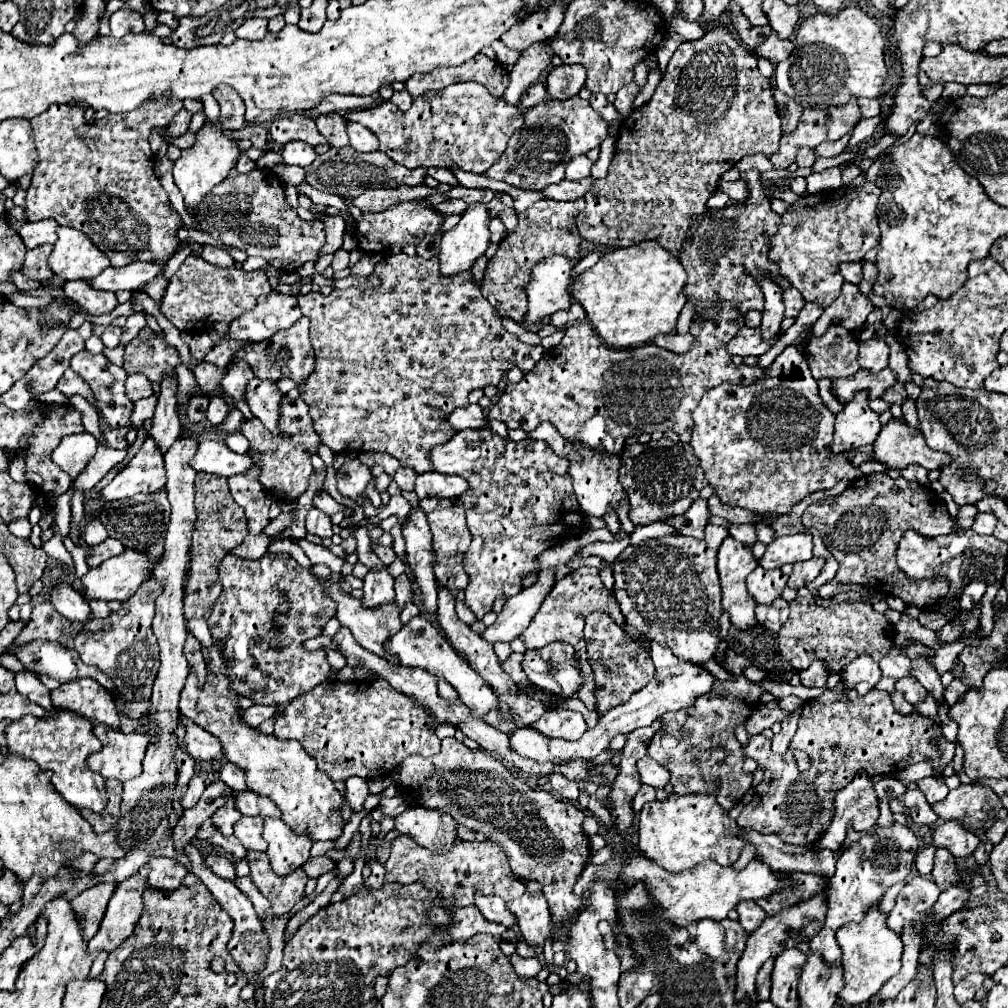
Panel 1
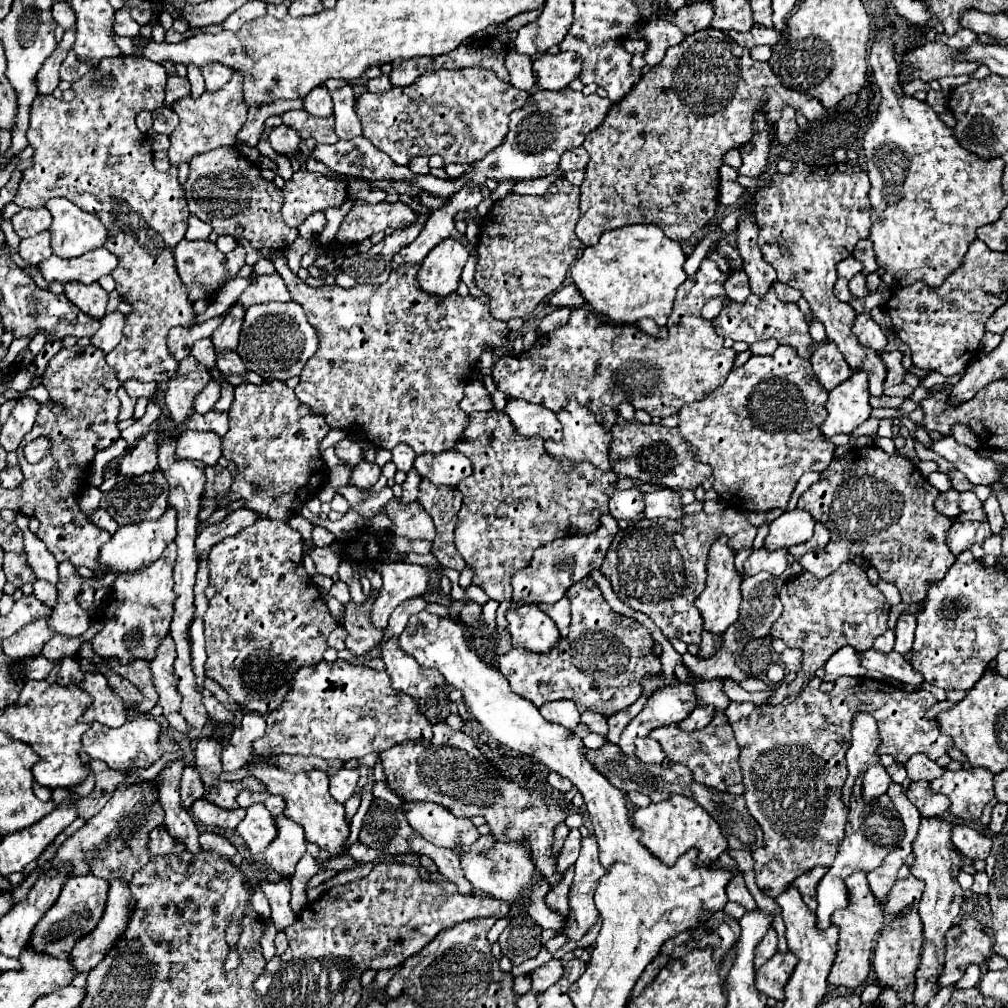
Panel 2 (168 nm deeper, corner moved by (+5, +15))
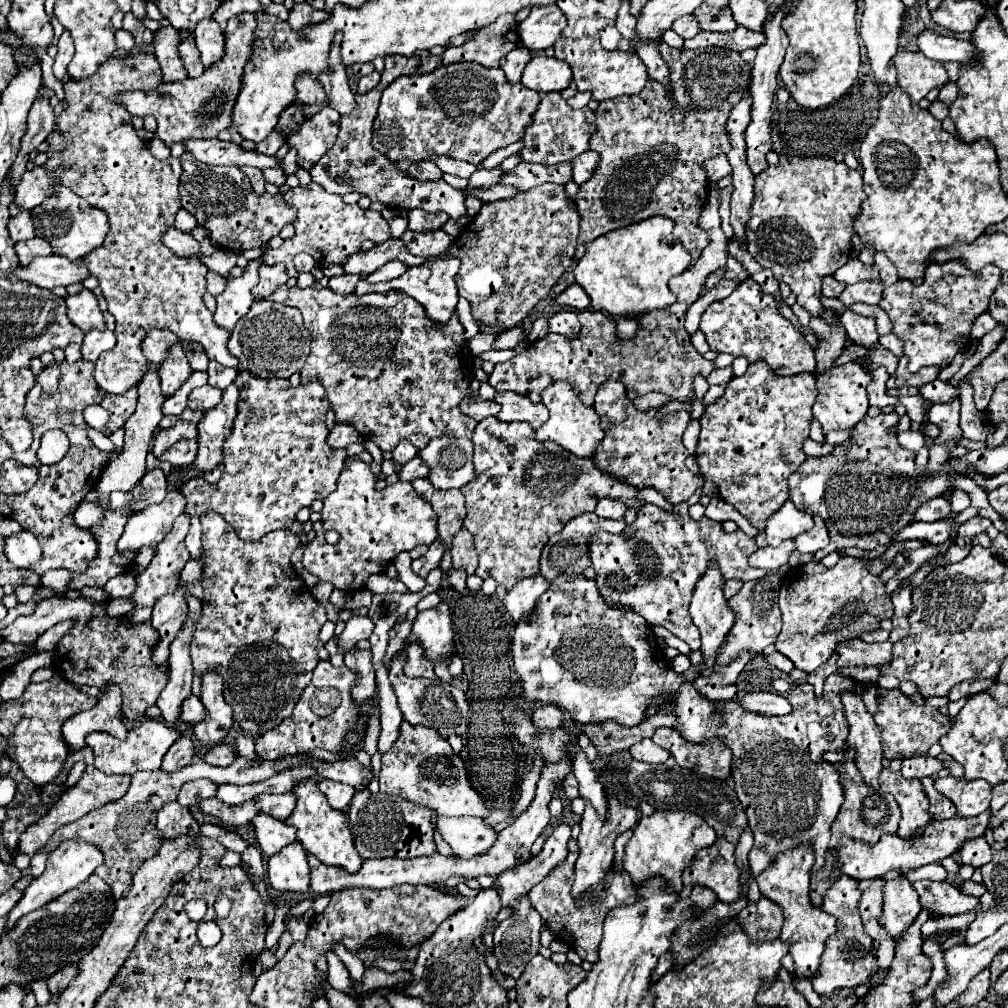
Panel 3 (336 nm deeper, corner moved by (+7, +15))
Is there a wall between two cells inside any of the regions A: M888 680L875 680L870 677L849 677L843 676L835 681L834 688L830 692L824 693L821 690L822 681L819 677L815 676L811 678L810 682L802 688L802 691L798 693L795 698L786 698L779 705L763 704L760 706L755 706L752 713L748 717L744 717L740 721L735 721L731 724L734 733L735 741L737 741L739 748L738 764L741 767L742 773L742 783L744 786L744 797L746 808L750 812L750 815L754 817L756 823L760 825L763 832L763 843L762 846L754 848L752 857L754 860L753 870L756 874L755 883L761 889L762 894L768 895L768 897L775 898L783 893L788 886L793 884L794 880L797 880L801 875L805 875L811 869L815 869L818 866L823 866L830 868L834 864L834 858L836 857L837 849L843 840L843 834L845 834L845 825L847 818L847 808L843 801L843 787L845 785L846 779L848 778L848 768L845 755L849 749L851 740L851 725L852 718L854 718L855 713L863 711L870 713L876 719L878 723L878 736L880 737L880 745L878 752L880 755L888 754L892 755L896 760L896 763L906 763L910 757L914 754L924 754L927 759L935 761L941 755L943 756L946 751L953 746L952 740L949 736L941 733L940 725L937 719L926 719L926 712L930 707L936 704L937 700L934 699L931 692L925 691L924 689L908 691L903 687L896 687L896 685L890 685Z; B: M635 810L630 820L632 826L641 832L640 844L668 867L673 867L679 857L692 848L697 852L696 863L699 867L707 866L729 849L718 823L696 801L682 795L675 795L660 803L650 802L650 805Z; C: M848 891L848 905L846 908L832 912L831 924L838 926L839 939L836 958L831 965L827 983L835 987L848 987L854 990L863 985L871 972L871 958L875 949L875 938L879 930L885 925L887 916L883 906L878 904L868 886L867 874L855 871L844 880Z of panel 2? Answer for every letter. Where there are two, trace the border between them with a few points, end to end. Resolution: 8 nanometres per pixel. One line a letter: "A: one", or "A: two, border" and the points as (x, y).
A: one
B: one
C: one

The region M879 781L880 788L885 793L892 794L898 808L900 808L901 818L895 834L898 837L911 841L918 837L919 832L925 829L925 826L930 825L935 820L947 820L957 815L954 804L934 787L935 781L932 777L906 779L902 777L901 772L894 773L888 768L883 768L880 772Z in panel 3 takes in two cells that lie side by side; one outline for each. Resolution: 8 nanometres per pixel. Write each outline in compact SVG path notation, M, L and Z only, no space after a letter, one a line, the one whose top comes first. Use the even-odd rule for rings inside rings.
M888 768L881 769L880 788L885 793L892 794L901 818L896 834L905 840L911 841L918 837L925 826L935 821L935 817L928 811L929 802L921 785L920 779L906 779L901 772L894 773Z
M932 777L920 778L920 782L926 797L928 797L928 811L935 817L935 820L947 820L957 815L954 804L934 787L935 781Z

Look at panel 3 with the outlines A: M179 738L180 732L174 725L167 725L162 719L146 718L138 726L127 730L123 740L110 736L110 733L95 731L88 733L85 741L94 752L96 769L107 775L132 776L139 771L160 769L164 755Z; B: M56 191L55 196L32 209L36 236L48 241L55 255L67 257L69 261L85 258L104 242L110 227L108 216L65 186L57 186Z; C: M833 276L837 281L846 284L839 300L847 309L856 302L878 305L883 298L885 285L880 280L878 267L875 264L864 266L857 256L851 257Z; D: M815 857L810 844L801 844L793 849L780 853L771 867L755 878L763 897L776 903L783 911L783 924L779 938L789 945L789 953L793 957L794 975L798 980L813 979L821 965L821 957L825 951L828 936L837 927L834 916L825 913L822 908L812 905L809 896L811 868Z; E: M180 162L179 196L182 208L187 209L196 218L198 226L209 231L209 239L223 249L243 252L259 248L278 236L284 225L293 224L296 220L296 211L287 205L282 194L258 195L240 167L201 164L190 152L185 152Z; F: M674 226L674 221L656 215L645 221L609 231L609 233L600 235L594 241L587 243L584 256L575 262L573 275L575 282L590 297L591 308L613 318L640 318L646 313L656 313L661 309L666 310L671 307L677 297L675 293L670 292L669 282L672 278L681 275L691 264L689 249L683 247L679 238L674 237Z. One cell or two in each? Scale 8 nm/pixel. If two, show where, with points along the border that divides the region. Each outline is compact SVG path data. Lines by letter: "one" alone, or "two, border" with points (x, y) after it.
A: one
B: one
C: two, border (879, 280), (865, 279), (846, 284)
D: one
E: one
F: one

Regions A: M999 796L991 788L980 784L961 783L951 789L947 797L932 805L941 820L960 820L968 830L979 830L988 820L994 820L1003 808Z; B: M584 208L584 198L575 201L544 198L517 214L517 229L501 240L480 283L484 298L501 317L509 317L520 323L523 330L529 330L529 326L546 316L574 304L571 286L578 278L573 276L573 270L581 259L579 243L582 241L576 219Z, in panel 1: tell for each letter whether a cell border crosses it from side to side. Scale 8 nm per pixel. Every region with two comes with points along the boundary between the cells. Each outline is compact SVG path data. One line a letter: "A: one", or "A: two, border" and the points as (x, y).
A: one
B: two, border (577, 261), (555, 253), (541, 259), (530, 270), (523, 286), (526, 306), (520, 322)

